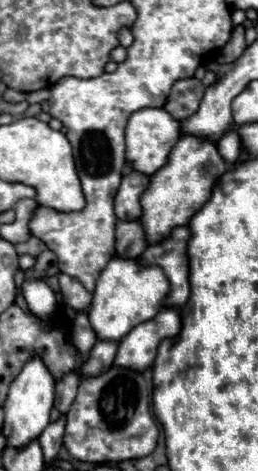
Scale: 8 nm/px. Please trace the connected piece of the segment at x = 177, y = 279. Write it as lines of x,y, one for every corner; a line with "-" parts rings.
189,225
175,227
169,237
161,239
159,243
149,245
145,253
139,257
143,263
153,263
163,267
171,291
165,299
165,305
183,307
189,299
189,257
187,257
187,245
191,239

